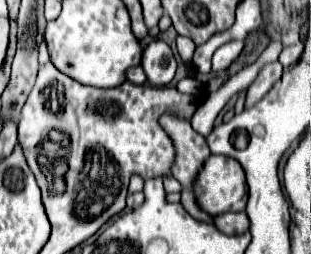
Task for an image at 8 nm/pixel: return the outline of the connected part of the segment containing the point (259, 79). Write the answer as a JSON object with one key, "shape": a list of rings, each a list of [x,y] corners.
{"shape":[[[279,61],[267,63],[267,65],[259,71],[259,75],[255,77],[255,81],[249,85],[245,107],[255,105],[255,103],[257,103],[257,101],[259,101],[259,99],[273,87],[273,83],[275,83],[281,75],[283,75],[283,67],[281,67]]]}

